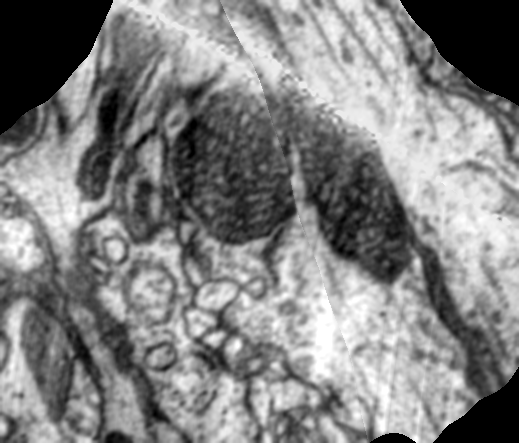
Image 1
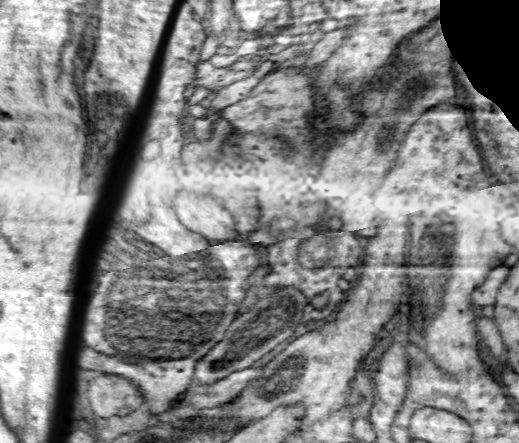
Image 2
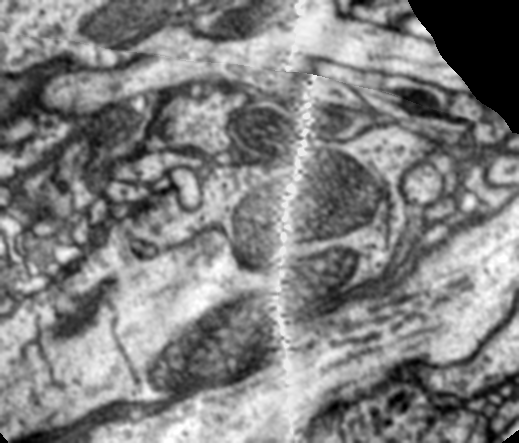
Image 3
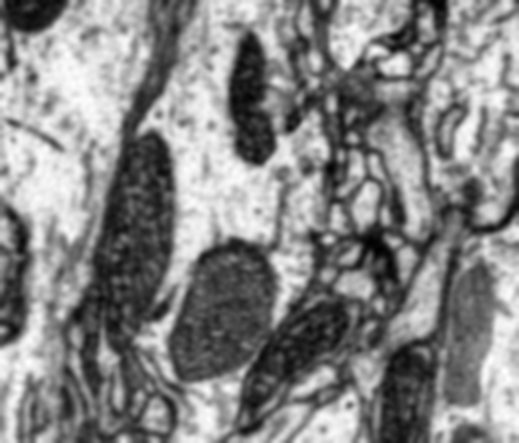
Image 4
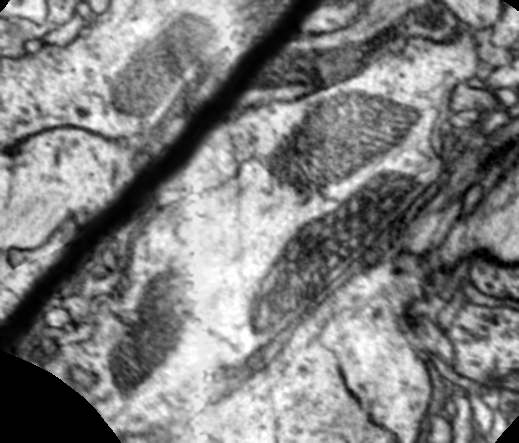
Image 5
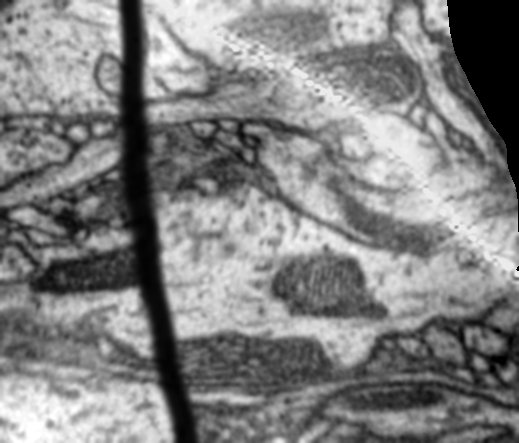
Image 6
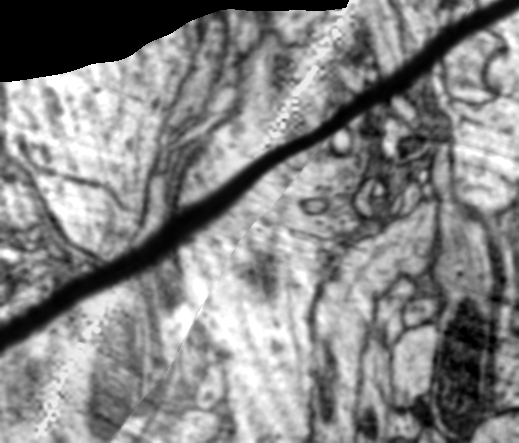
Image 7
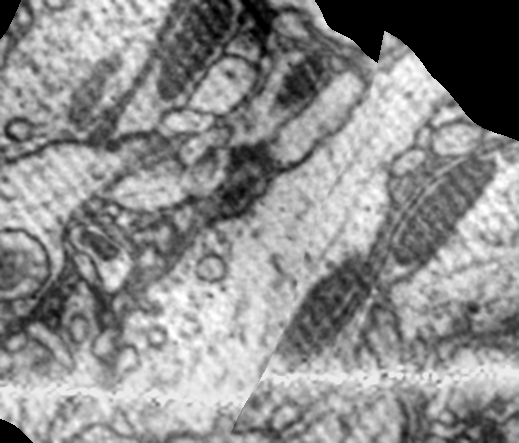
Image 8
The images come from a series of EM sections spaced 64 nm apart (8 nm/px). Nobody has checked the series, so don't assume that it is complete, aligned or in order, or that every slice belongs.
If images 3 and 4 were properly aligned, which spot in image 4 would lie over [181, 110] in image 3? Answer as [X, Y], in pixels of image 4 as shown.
[383, 276]

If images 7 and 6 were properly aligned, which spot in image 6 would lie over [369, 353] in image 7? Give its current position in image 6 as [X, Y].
[394, 186]

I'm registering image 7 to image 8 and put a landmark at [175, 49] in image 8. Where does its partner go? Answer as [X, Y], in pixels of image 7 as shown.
[474, 363]

